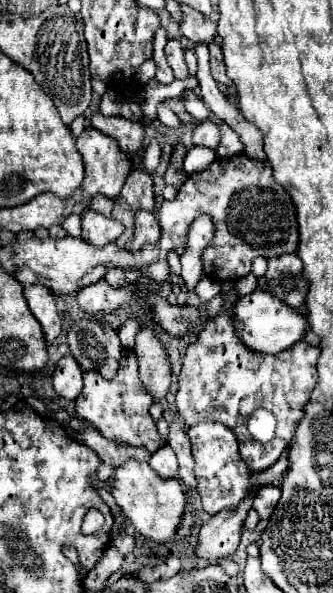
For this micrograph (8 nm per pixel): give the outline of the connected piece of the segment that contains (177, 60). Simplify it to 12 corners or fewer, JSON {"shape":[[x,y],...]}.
{"shape":[[168,40],[166,60],[178,80],[188,78],[184,52],[178,40]]}

